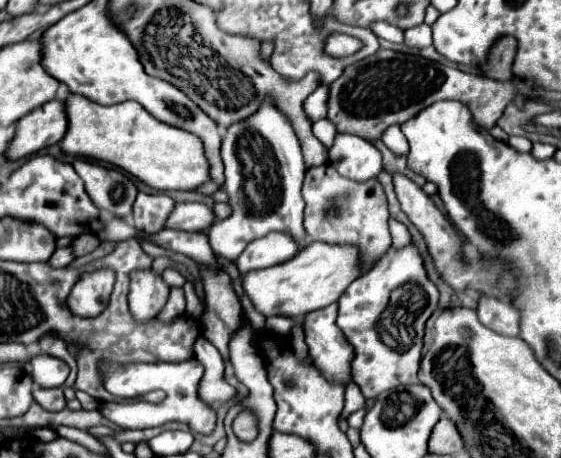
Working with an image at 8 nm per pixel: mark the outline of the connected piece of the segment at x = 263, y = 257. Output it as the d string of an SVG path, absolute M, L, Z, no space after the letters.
M268 233L260 239L248 243L248 247L238 257L238 271L258 271L292 259L298 253L298 243L288 233Z

